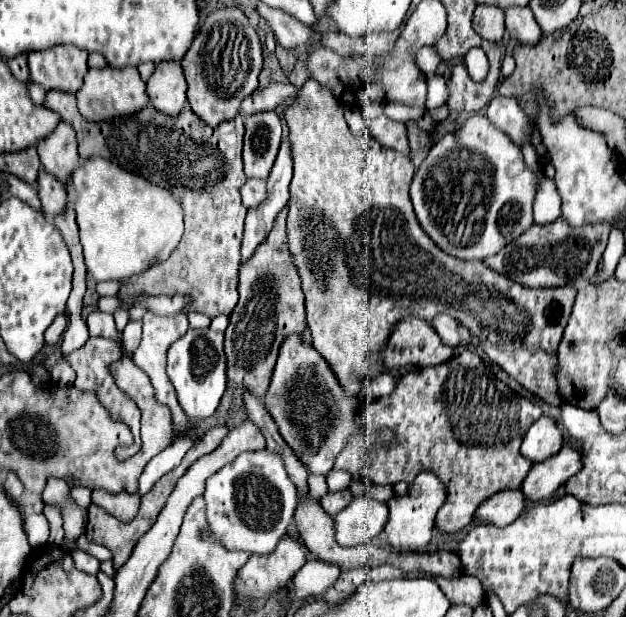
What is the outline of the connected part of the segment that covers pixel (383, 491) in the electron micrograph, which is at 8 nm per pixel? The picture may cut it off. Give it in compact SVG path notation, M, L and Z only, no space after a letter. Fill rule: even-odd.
M371 486L371 488L367 488L365 496L375 498L375 500L381 500L381 502L389 502L395 494L393 494L393 488L391 486Z

